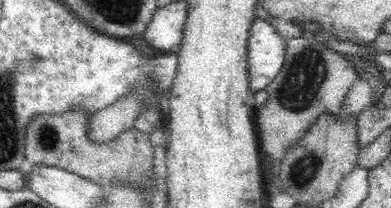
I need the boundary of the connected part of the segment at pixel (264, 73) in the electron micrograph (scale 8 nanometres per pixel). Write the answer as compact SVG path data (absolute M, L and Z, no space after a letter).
M254 17L247 37L249 91L265 90L279 75L285 61L286 45L269 21Z

